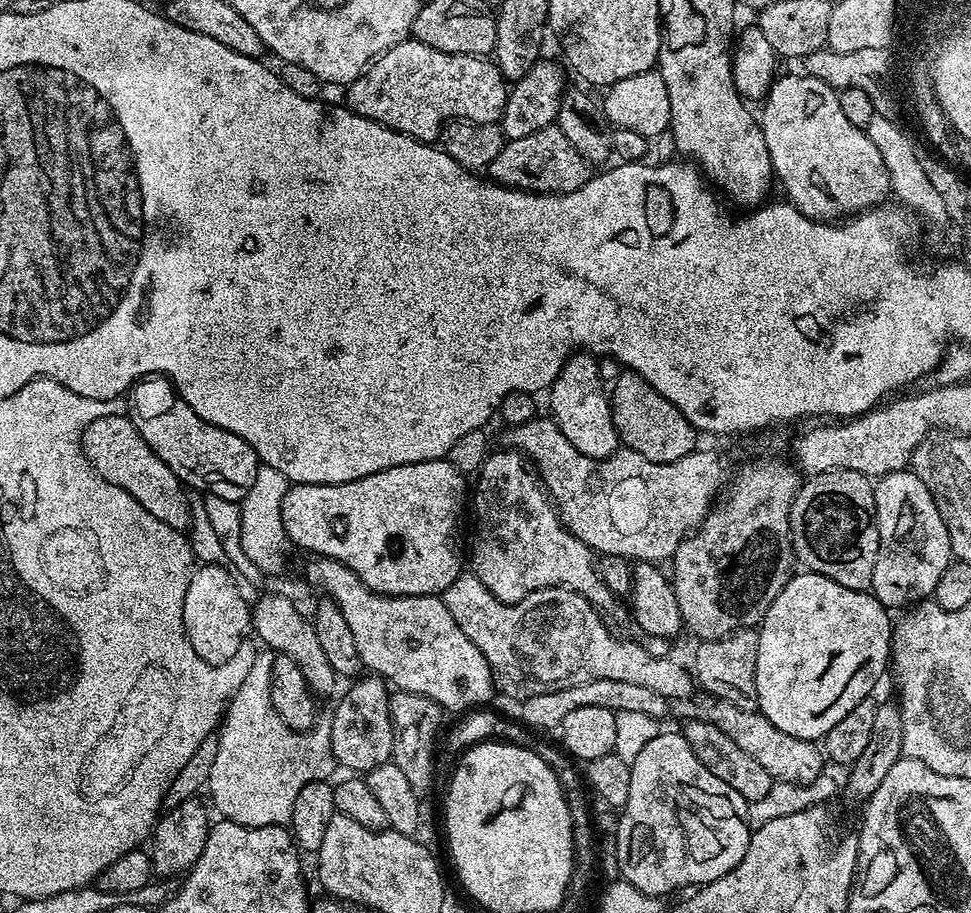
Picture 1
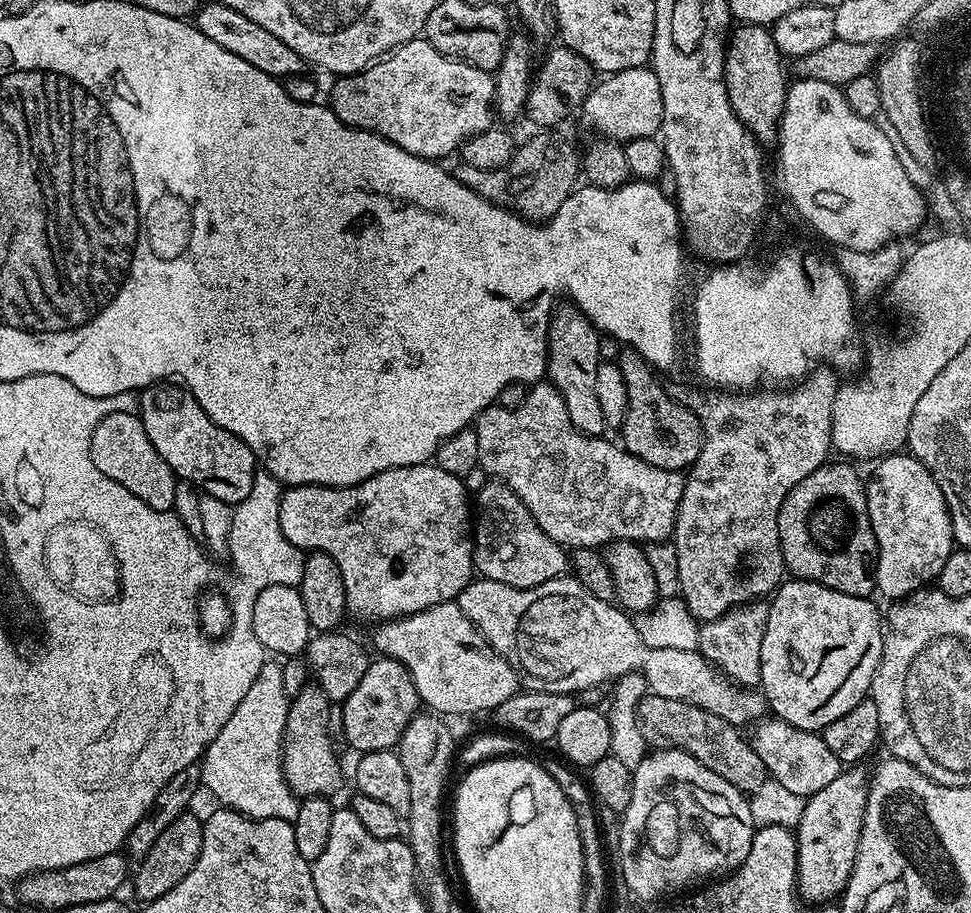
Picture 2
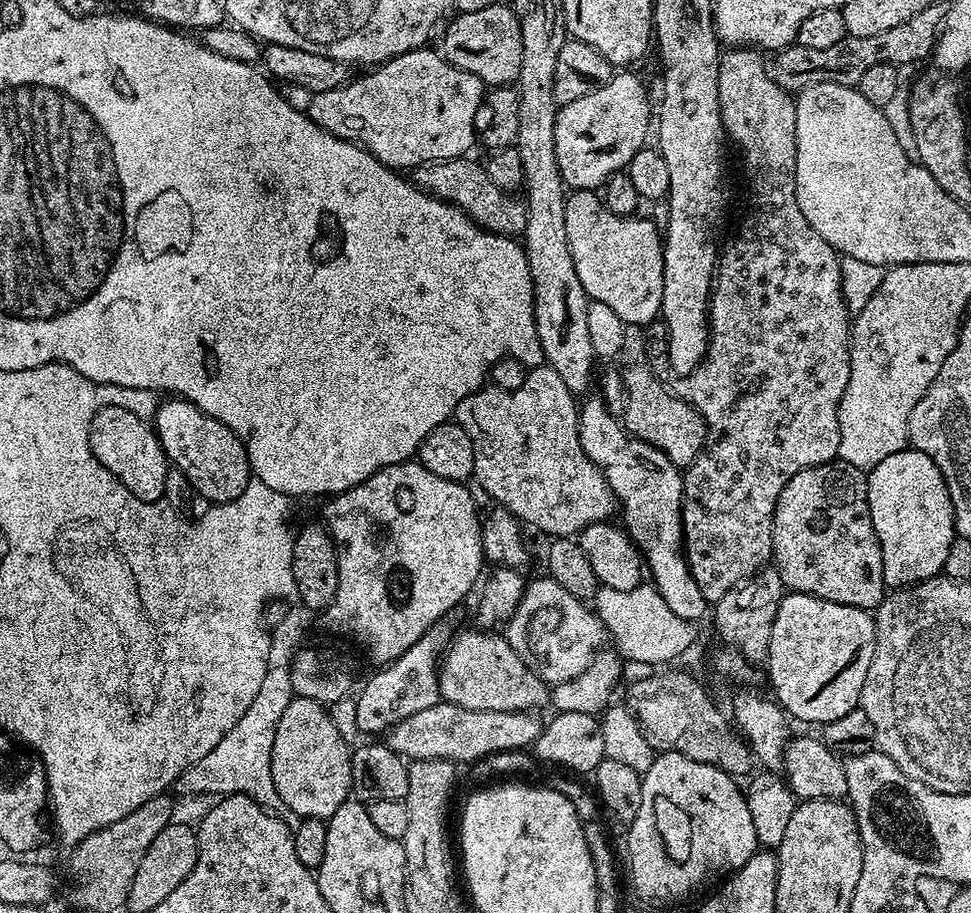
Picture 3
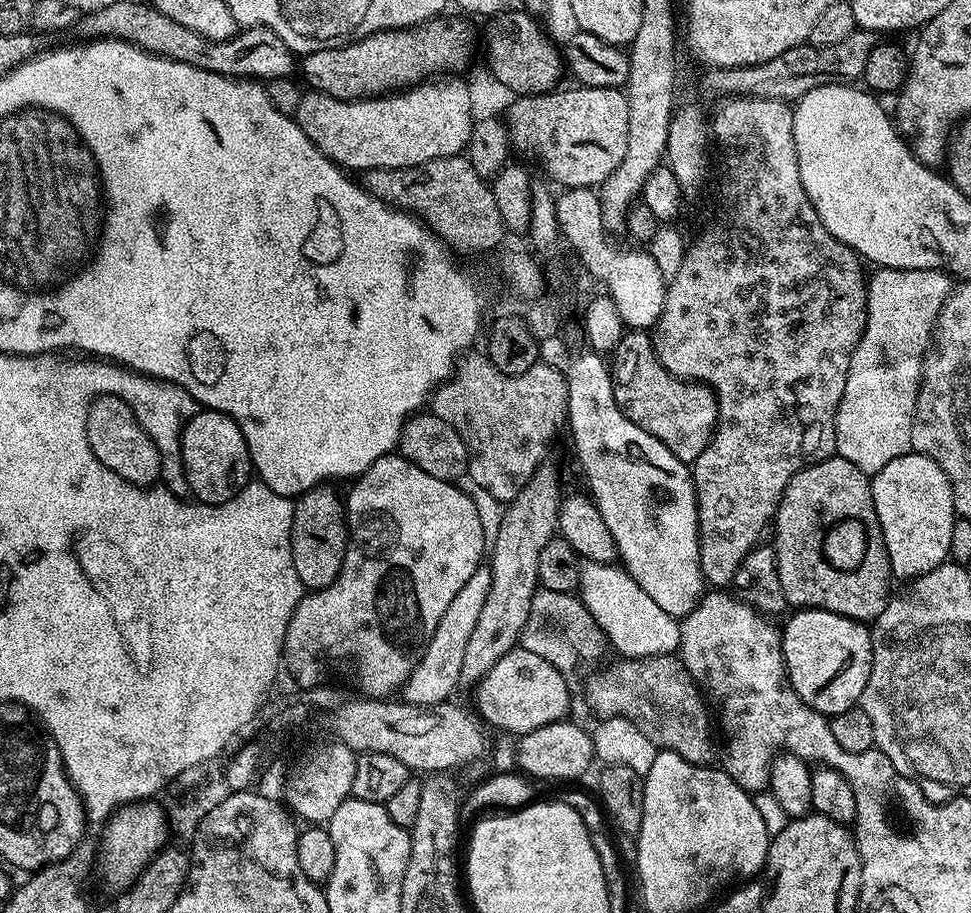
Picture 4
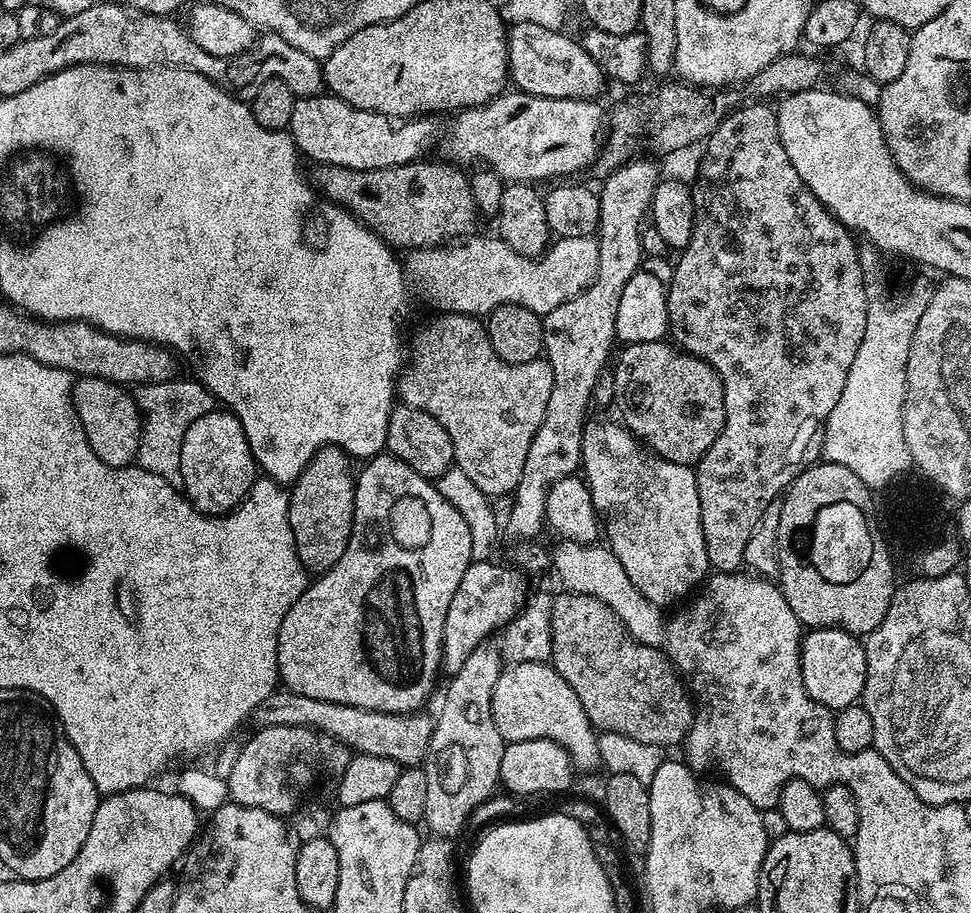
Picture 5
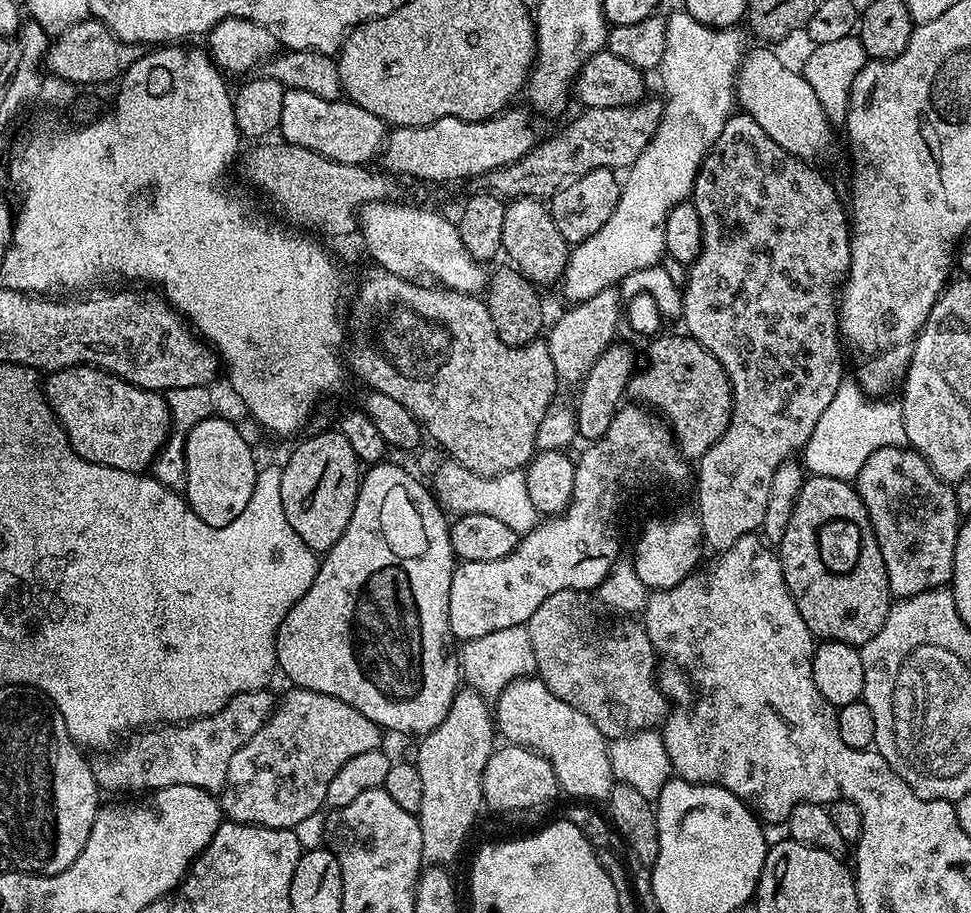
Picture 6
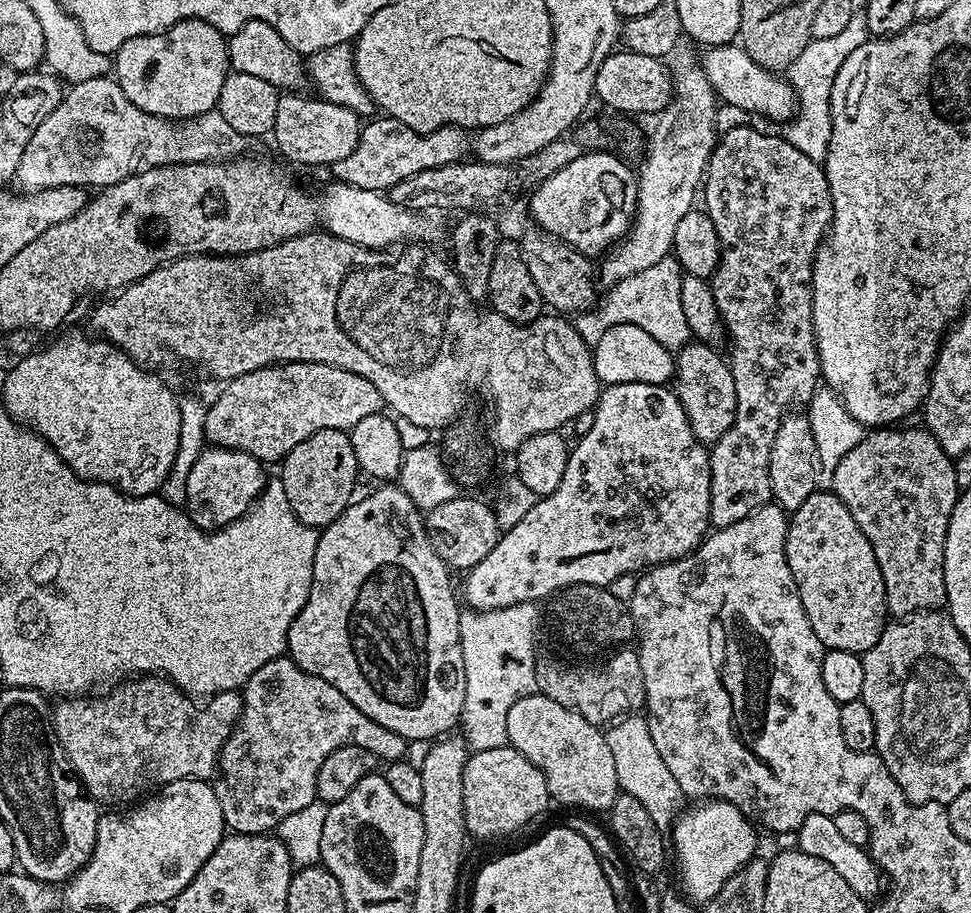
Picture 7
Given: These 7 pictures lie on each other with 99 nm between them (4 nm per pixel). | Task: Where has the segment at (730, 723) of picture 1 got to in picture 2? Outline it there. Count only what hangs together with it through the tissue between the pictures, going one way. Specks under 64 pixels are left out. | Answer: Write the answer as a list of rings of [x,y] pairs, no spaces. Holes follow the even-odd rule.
[[[775,718],[761,719],[752,730],[750,743],[754,754],[762,758],[762,766],[766,766],[769,777],[782,783],[791,793],[807,798],[818,794],[818,790],[830,786],[830,782],[838,778],[842,770],[840,759],[838,754],[832,753],[830,746],[826,746],[821,733],[807,732]]]

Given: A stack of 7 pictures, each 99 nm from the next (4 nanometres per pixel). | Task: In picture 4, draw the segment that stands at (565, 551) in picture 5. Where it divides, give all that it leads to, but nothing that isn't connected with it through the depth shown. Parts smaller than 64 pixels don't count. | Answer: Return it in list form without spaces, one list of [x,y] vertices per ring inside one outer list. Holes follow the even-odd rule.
[[[585,561],[580,567],[577,591],[591,617],[607,636],[609,645],[616,648],[621,657],[667,656],[679,649],[679,621],[659,608],[623,567]]]

